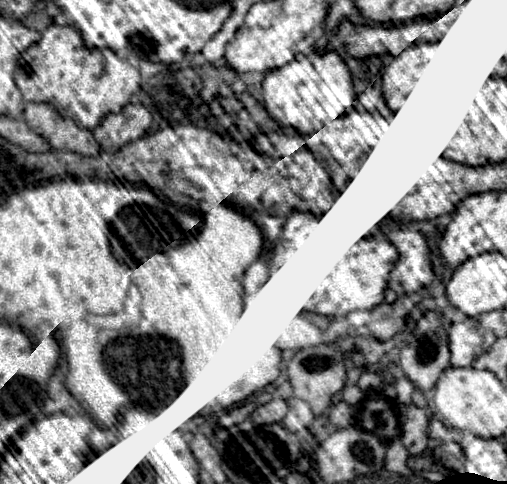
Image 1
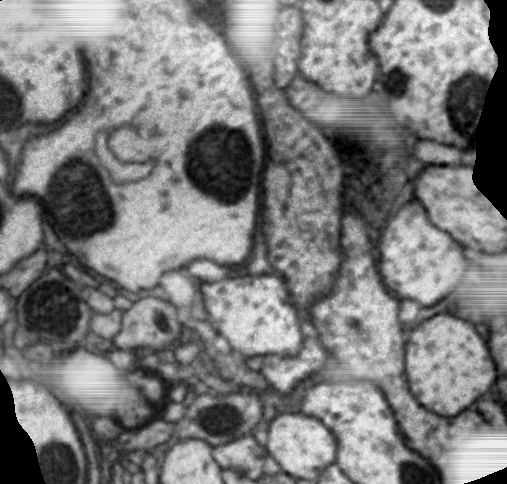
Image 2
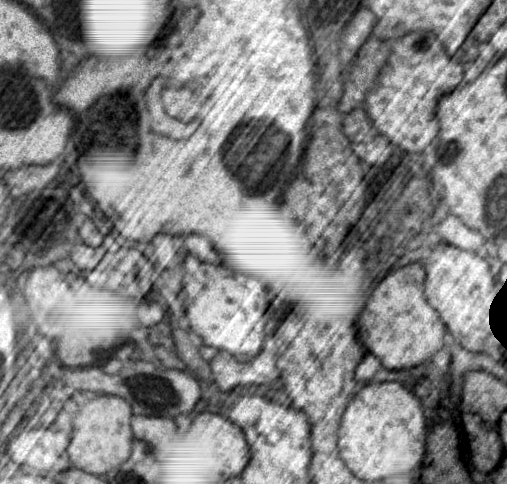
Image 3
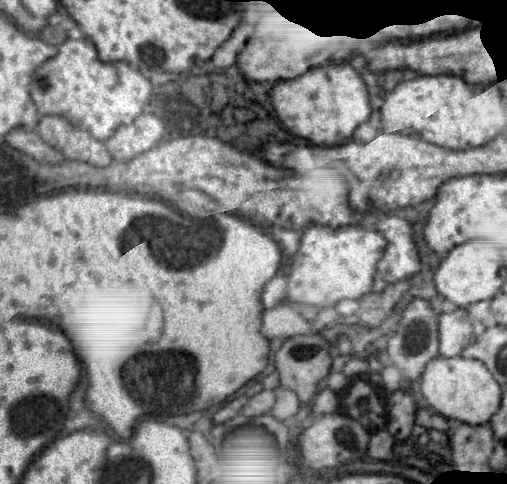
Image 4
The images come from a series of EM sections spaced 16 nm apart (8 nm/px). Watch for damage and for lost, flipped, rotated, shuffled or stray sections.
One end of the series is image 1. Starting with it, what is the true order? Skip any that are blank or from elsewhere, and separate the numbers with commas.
1, 4, 2, 3

